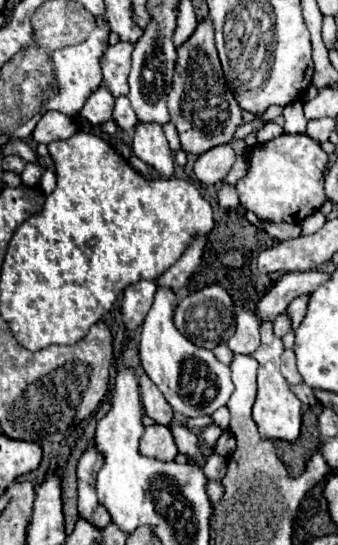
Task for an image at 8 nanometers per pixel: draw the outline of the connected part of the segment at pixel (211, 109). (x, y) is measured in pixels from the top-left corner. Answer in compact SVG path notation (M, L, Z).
M210 20L198 24L190 40L178 48L172 92L168 96L168 112L178 130L182 150L196 156L204 154L208 148L230 144L236 128L242 124L242 108L226 86L214 48L214 28Z

